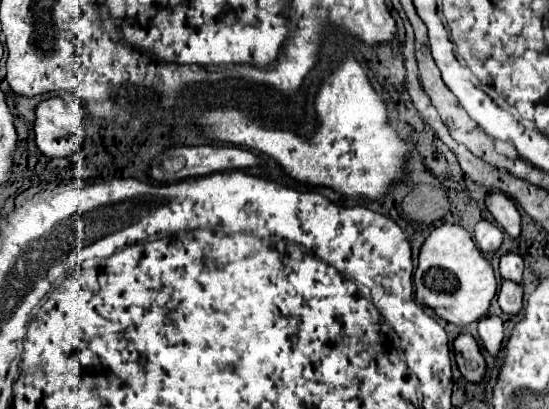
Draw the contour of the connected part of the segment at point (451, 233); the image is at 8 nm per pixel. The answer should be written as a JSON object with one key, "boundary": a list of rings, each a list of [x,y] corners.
{"boundary":[[[441,224],[427,236],[419,252],[419,264],[413,280],[419,304],[435,310],[439,318],[455,326],[469,326],[485,318],[497,292],[497,280],[491,264],[483,258],[469,232],[457,224]]]}

